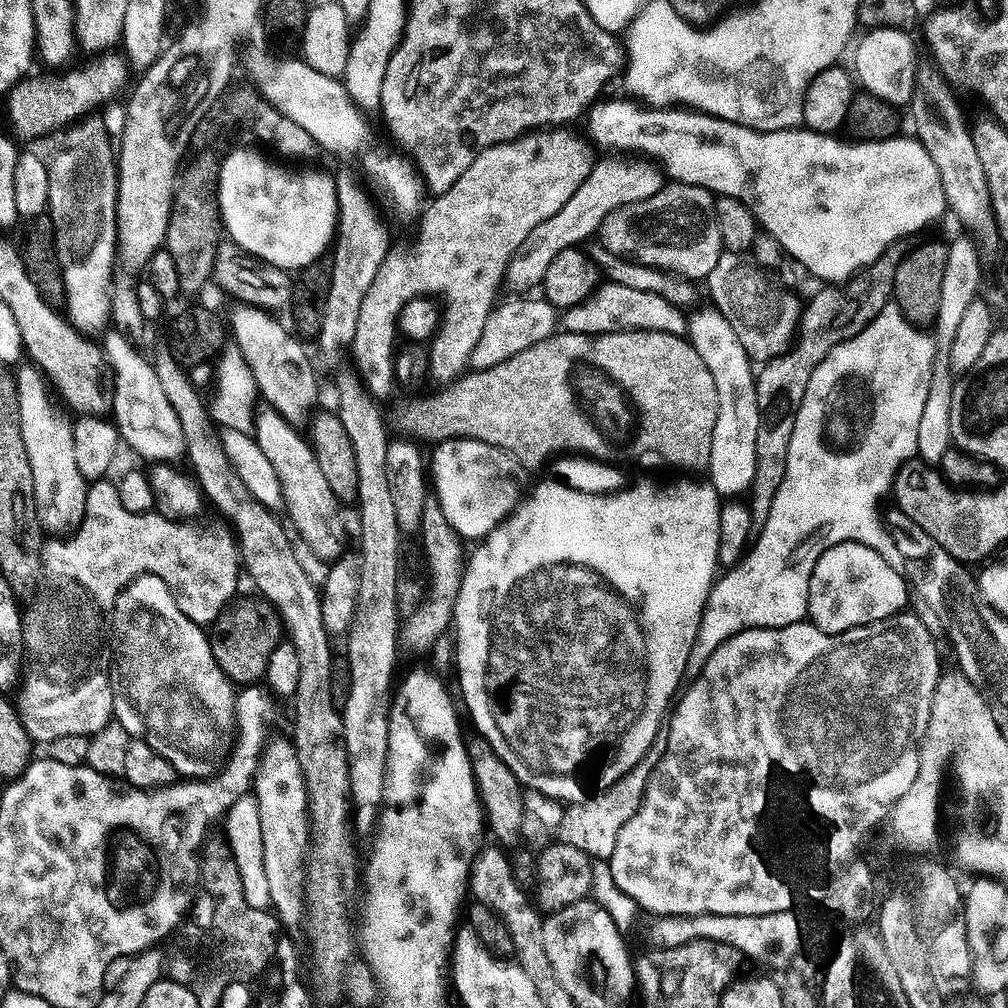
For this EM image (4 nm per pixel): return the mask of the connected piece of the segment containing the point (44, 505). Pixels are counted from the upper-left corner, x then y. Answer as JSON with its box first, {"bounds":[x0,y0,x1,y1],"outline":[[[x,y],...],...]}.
{"bounds":[14,366,90,534],"outline":[[[35,366],[27,367],[15,373],[14,381],[22,438],[25,439],[26,452],[33,467],[34,486],[37,487],[39,527],[45,533],[52,532],[48,534],[68,534],[84,521],[90,484],[79,472],[77,459],[74,458],[73,425],[56,409],[48,394],[49,385],[44,373]]]}

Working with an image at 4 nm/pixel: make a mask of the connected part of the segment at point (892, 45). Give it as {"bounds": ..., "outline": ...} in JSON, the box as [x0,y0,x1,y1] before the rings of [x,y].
{"bounds":[856,28,920,108],"outline":[[[877,28],[867,31],[856,50],[857,81],[869,95],[882,98],[895,108],[911,105],[916,92],[916,73],[920,62],[907,31],[899,28]]]}

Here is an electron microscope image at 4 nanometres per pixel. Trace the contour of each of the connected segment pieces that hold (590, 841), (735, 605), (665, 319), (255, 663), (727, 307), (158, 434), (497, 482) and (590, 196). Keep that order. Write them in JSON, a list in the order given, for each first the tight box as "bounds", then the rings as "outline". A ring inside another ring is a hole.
[{"bounds":[558,763,653,862],"outline":[[[642,763],[596,798],[584,804],[578,802],[571,805],[564,813],[558,835],[559,843],[582,850],[582,854],[586,854],[593,862],[611,862],[614,858],[614,846],[618,846],[618,834],[622,834],[622,826],[626,826],[626,822],[630,822],[630,818],[638,814],[653,775],[653,765]]]},{"bounds":[685,306,936,681],"outline":[[[889,306],[868,328],[838,345],[813,370],[801,408],[796,412],[785,481],[774,498],[766,530],[743,560],[712,585],[685,681],[697,680],[712,655],[738,634],[755,628],[785,628],[805,623],[809,619],[814,566],[834,546],[866,544],[879,556],[892,558],[895,554],[898,544],[880,521],[880,503],[893,495],[900,469],[918,456],[919,427],[930,396],[936,356],[936,341],[924,332],[927,331],[911,324],[899,307]]]},{"bounds":[562,282,688,337],"outline":[[[611,282],[603,283],[587,300],[578,307],[567,309],[562,316],[565,331],[583,336],[616,332],[656,332],[685,337],[688,321],[687,315],[681,309],[667,302],[661,295]]]},{"bounds":[211,596,284,686],"outline":[[[260,596],[242,599],[231,603],[213,624],[211,648],[217,665],[232,683],[238,686],[257,685],[265,679],[269,658],[283,641],[284,622],[278,608],[268,600]]]},{"bounds":[706,258,802,366],"outline":[[[732,258],[721,260],[720,265],[708,275],[706,287],[717,300],[718,311],[734,326],[734,334],[741,336],[746,354],[757,365],[763,366],[792,348],[800,330],[802,301],[792,296],[796,294],[791,291],[779,292],[766,277],[751,276],[736,268],[735,262]]]},{"bounds":[104,334,187,464],"outline":[[[117,334],[104,345],[107,363],[109,360],[114,370],[116,388],[110,399],[115,428],[123,445],[148,461],[148,464],[179,463],[178,460],[187,455],[180,418],[170,404],[151,361],[140,358],[130,347],[129,340]]]},{"bounds":[430,440,522,541],"outline":[[[447,440],[430,456],[430,480],[436,483],[435,499],[440,501],[448,525],[456,531],[461,541],[487,540],[497,526],[516,511],[522,500],[520,475],[522,469],[510,454],[498,446],[473,440]]]},{"bounds":[505,157,665,296],"outline":[[[613,157],[601,163],[599,161],[566,206],[554,218],[538,226],[517,250],[505,276],[505,285],[514,292],[513,295],[524,296],[531,293],[528,291],[534,288],[539,289],[544,283],[547,270],[557,260],[559,254],[590,242],[599,233],[602,222],[614,210],[645,201],[665,188],[663,171],[655,163],[641,160],[642,162],[626,164],[622,161],[625,159]]]}]

